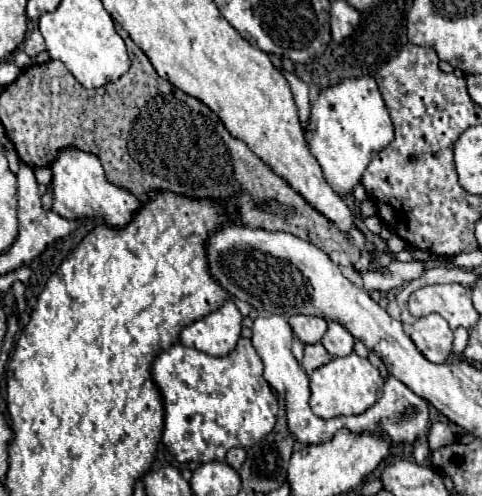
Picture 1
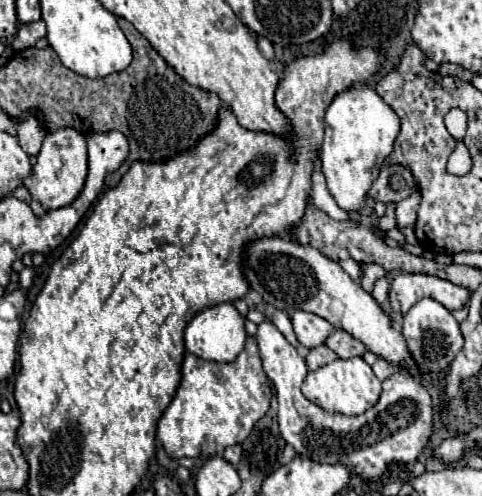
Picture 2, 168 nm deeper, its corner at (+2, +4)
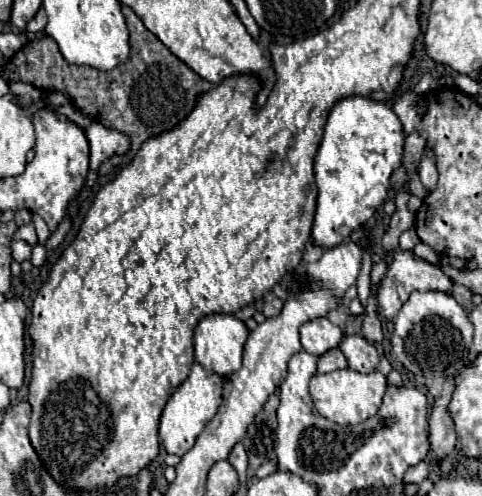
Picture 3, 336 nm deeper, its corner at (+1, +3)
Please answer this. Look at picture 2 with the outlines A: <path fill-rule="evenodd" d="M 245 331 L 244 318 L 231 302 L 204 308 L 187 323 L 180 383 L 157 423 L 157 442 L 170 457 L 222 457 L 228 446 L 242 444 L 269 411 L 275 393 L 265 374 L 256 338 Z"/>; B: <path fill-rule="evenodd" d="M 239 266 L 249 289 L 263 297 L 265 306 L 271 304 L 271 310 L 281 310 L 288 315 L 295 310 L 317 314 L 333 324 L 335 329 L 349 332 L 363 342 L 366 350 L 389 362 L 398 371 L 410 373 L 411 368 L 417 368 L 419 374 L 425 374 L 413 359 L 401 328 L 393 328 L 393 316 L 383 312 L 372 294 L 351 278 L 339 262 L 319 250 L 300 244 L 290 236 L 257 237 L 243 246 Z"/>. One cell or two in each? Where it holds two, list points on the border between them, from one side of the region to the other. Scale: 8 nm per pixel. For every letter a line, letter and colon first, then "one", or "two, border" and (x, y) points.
A: two, border (248, 336), (241, 351), (231, 361), (212, 361), (186, 351)
B: one

